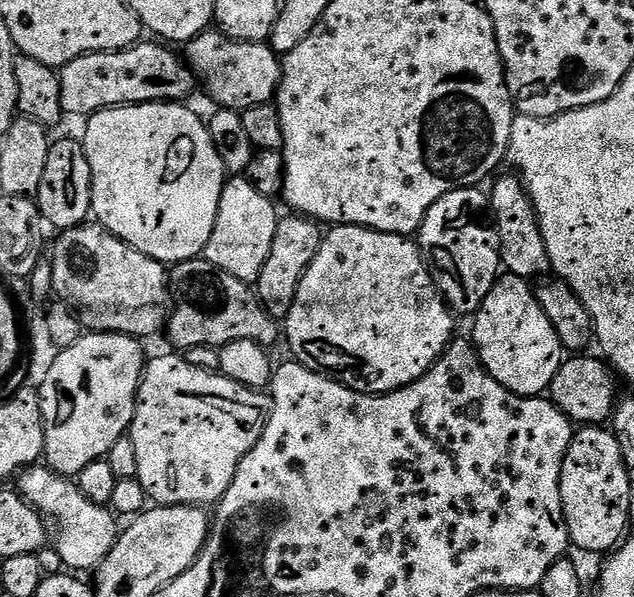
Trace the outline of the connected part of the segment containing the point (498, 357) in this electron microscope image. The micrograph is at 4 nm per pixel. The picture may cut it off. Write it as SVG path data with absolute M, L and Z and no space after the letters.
M500 275L473 320L473 343L489 375L513 394L542 397L563 365L565 349L553 322L541 310L532 285L521 276Z

